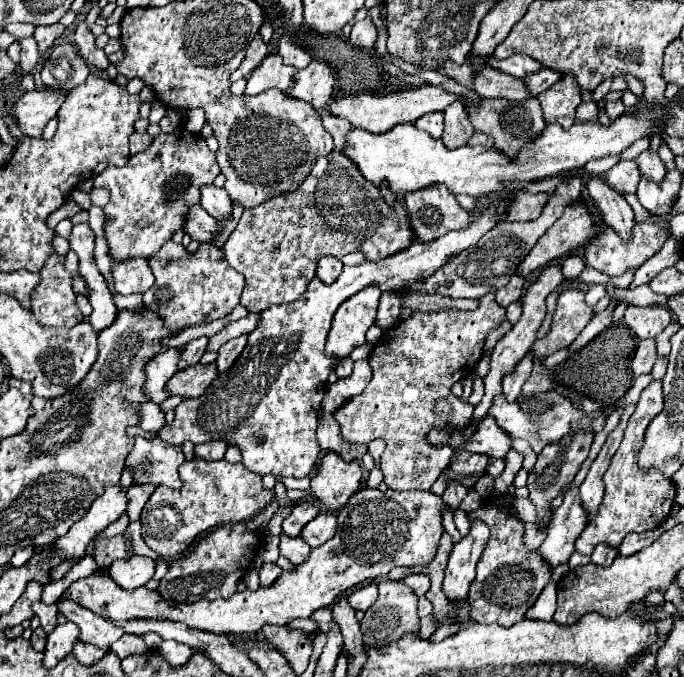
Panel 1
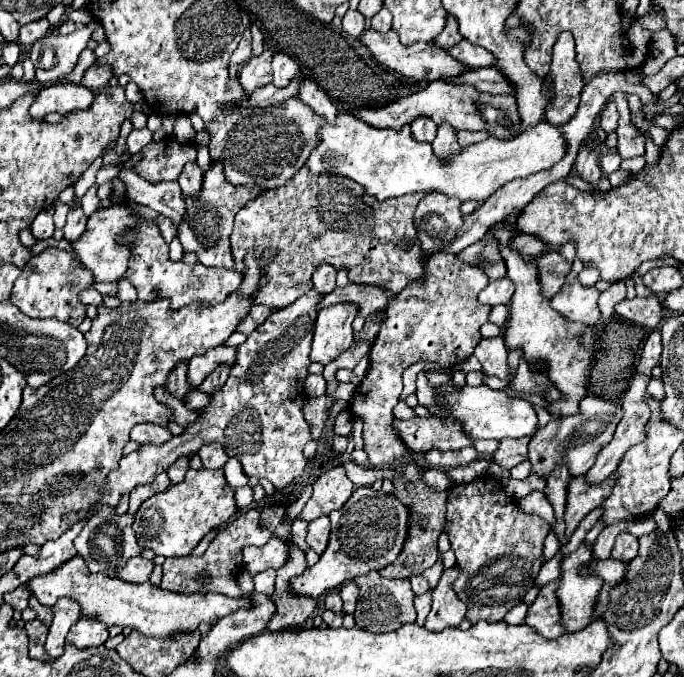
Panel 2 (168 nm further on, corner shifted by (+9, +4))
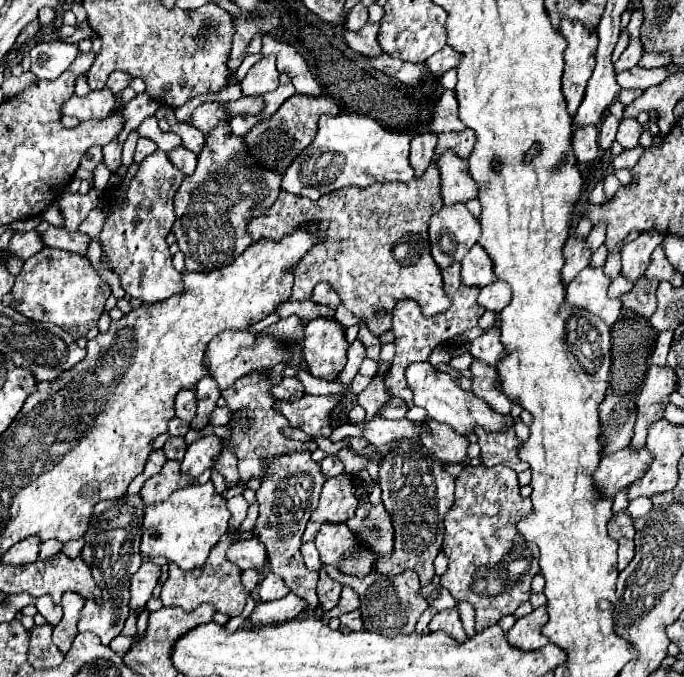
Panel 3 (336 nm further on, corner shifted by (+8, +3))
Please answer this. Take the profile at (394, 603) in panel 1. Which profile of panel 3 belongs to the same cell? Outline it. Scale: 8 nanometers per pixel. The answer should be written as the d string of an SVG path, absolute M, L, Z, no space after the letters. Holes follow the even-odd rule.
M325 567L325 569L329 573L329 577L333 577L341 585L347 585L359 593L361 613L363 613L363 621L365 621L367 631L373 631L373 633L379 633L385 637L397 637L401 633L411 635L415 631L417 619L429 607L421 595L419 577L413 571L403 571L395 577L373 573L373 577L357 579L357 577L341 577L341 573L337 573L337 569L333 569L333 567Z

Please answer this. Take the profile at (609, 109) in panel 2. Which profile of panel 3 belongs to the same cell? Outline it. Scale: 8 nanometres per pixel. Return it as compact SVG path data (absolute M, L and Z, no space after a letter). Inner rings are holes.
M607 115L601 123L601 129L599 129L599 147L603 151L607 151L611 147L611 143L615 141L615 133L617 133L617 127L619 127L619 119L613 117L613 115Z

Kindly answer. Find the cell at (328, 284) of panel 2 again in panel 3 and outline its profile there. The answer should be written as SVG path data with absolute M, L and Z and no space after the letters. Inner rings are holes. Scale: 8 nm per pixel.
M325 283L317 285L317 289L311 295L311 301L317 303L317 305L327 305L331 309L337 309L339 307L337 293L333 293L333 289L329 289L329 285L325 285Z

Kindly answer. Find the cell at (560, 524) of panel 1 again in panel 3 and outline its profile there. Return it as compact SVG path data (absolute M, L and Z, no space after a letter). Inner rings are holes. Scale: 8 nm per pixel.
M645 447L639 451L623 449L617 453L605 455L593 477L597 481L599 491L609 497L609 495L615 495L617 491L625 489L633 481L641 479L645 475L645 471L649 469L651 461L653 461L653 455Z

